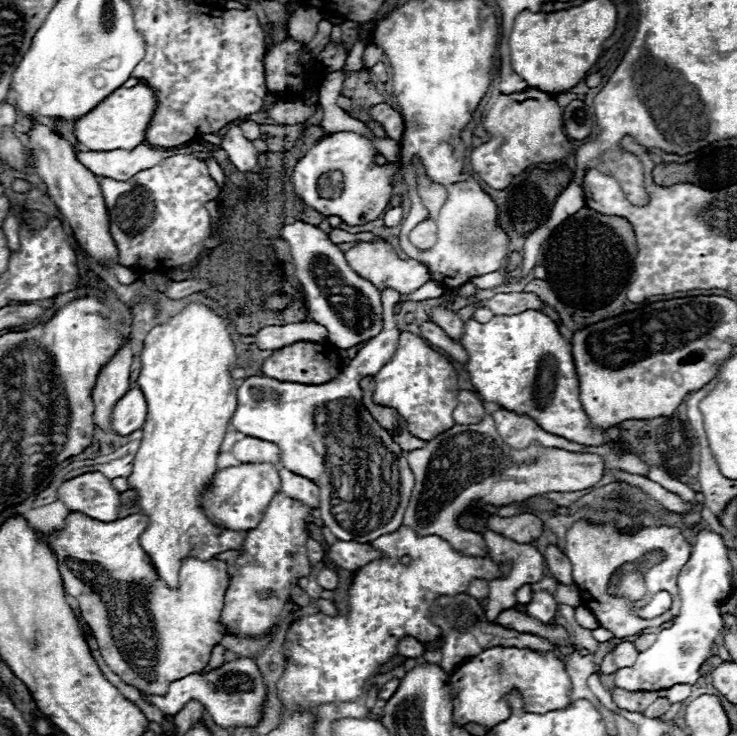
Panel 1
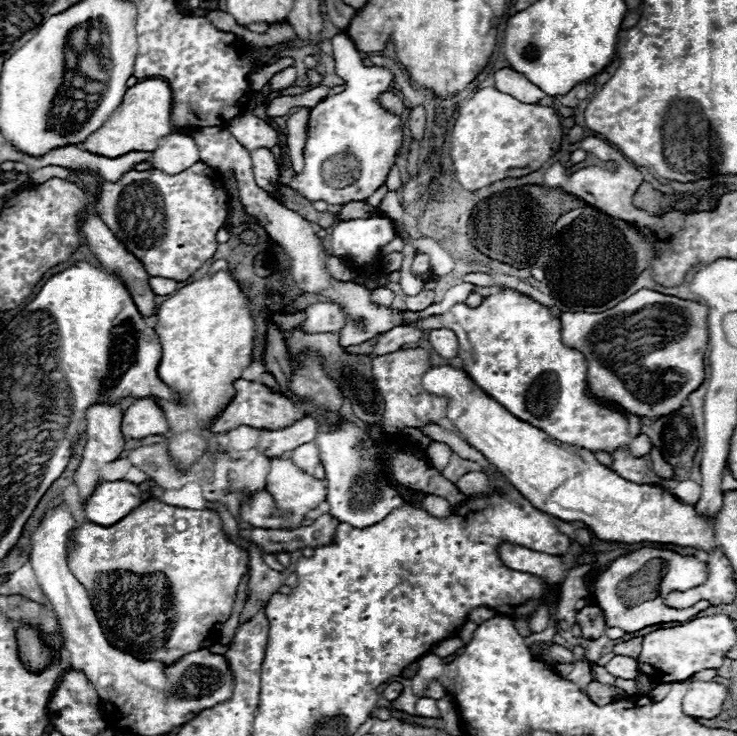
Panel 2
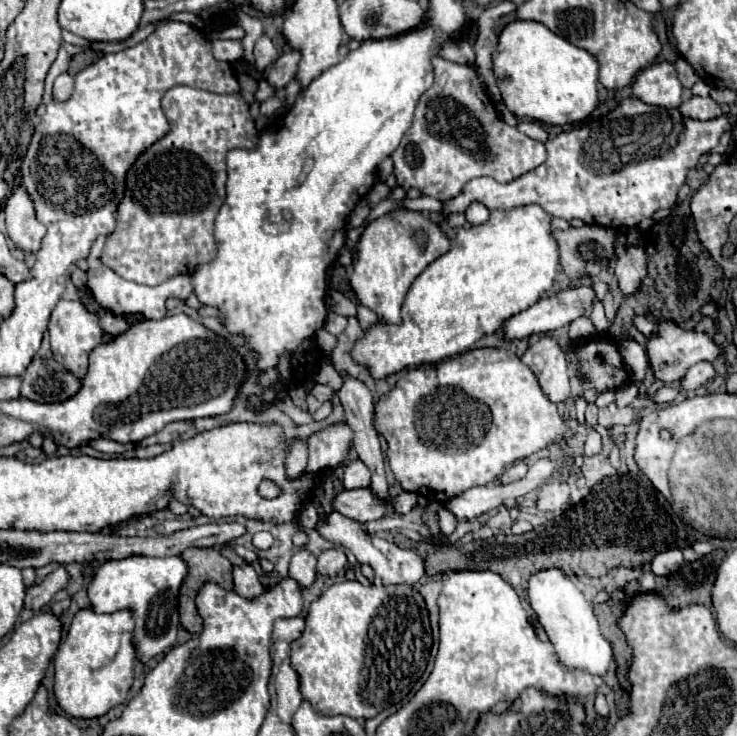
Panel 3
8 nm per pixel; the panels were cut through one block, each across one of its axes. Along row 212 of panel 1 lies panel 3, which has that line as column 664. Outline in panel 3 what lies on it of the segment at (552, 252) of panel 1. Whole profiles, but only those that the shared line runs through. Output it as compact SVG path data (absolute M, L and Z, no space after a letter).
M704 556L704 558L698 558L694 562L684 562L682 568L670 576L656 576L654 572L646 572L642 578L630 582L624 586L624 600L622 600L622 610L626 610L626 606L638 596L638 594L658 594L666 600L666 604L674 610L680 610L684 606L690 606L690 604L702 604L706 608L712 610L712 602L710 602L710 592L712 592L712 586L714 586L714 580L716 580L716 564L714 564L716 558L712 556Z

